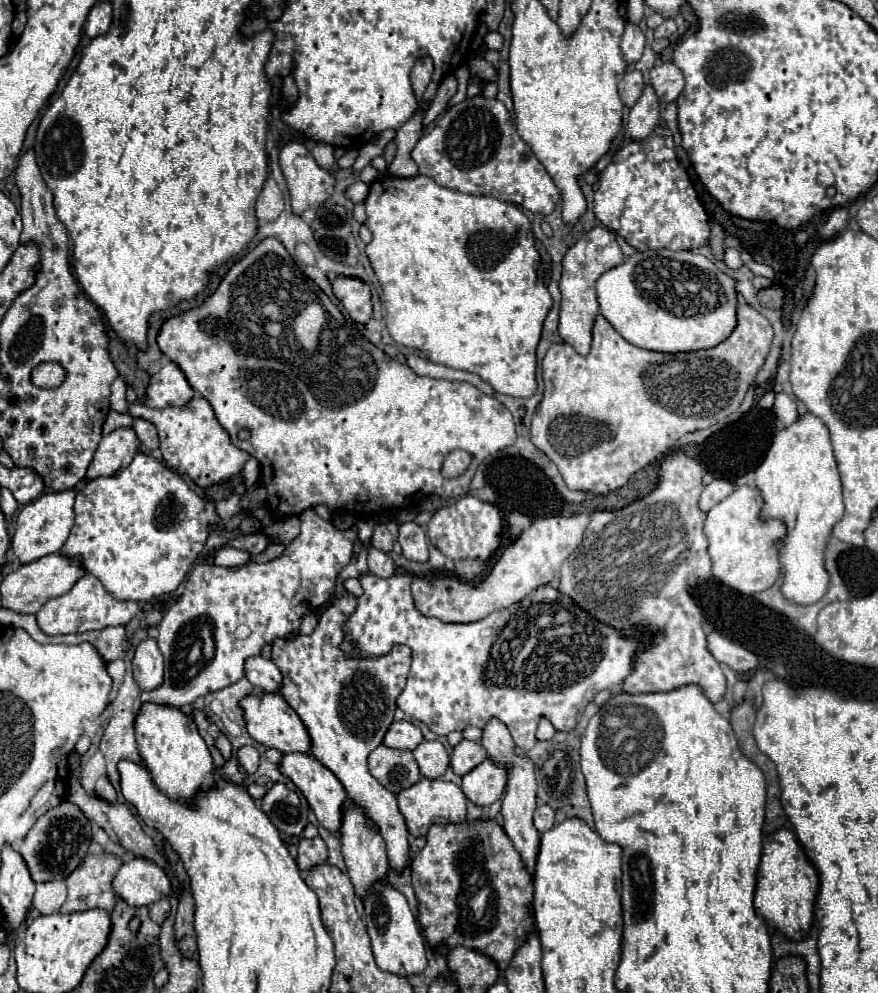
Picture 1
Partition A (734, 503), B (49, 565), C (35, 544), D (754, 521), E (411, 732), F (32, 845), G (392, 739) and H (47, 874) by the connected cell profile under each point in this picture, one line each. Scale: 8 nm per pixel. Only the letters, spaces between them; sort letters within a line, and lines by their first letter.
A D
B
C
E G
F H

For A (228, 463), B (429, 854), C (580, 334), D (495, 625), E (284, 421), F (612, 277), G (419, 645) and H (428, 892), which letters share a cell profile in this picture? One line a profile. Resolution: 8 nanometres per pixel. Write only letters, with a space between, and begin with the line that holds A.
A
B H
C
D G
E
F

